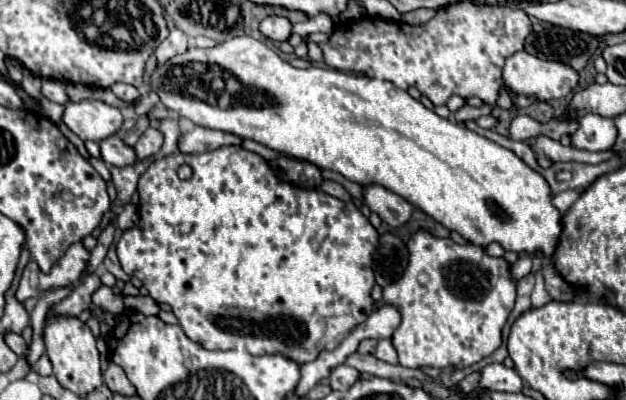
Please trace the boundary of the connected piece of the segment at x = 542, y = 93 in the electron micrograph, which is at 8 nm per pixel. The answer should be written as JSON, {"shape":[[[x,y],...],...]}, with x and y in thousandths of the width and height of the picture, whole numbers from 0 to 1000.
{"shape":[[[824,130],[815,145],[808,145],[802,195],[821,235],[850,240],[850,245],[856,245],[856,255],[879,255],[885,245],[901,245],[923,215],[923,180],[920,175],[914,175],[911,165],[901,165],[898,155],[863,150],[843,130]]]}

